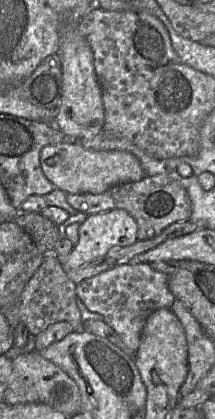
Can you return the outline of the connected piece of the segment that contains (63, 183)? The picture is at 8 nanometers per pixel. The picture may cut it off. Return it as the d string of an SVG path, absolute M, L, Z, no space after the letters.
M80 142L43 147L40 166L55 188L66 194L101 194L114 185L140 181L145 177L140 160L133 154L120 150L95 150Z

